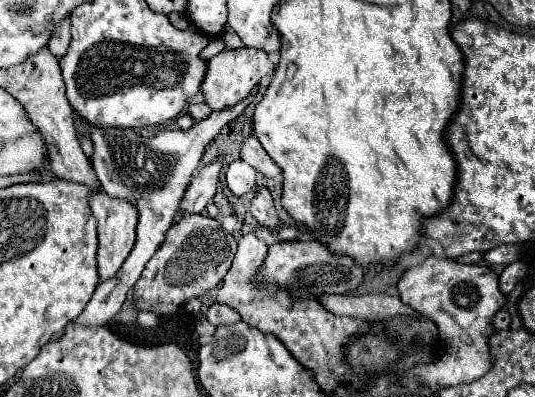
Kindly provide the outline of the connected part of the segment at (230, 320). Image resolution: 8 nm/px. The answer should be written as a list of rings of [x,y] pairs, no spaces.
[[[213,302],[207,310],[207,320],[213,324],[213,326],[221,326],[221,324],[235,324],[239,322],[239,314],[235,310],[231,310],[231,306],[225,306],[225,304],[219,304],[219,302]]]

